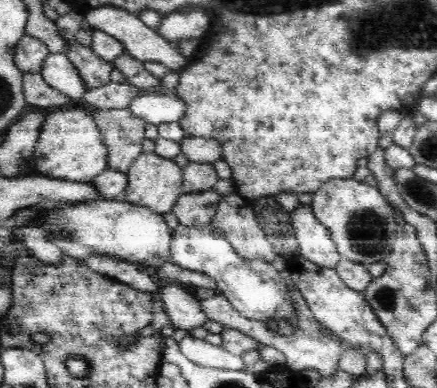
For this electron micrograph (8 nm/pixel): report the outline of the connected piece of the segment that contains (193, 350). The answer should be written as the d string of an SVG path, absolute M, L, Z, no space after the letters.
M187 334L177 343L179 343L181 353L199 366L245 371L245 363L243 363L242 357L231 354L221 344L213 346L205 339L197 339L190 334Z

